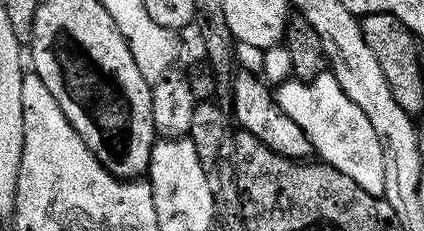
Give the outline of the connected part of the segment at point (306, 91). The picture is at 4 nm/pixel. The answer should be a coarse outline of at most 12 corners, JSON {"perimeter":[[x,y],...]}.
{"perimeter":[[332,72],[280,82],[324,164],[385,193],[385,150]]}

